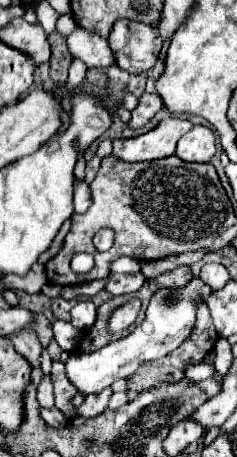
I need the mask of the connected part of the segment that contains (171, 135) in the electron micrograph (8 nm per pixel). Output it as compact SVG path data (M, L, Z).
M168 117L162 119L152 131L144 135L132 139L116 139L112 155L128 163L164 159L176 151L178 139L190 129L192 129L190 121Z

